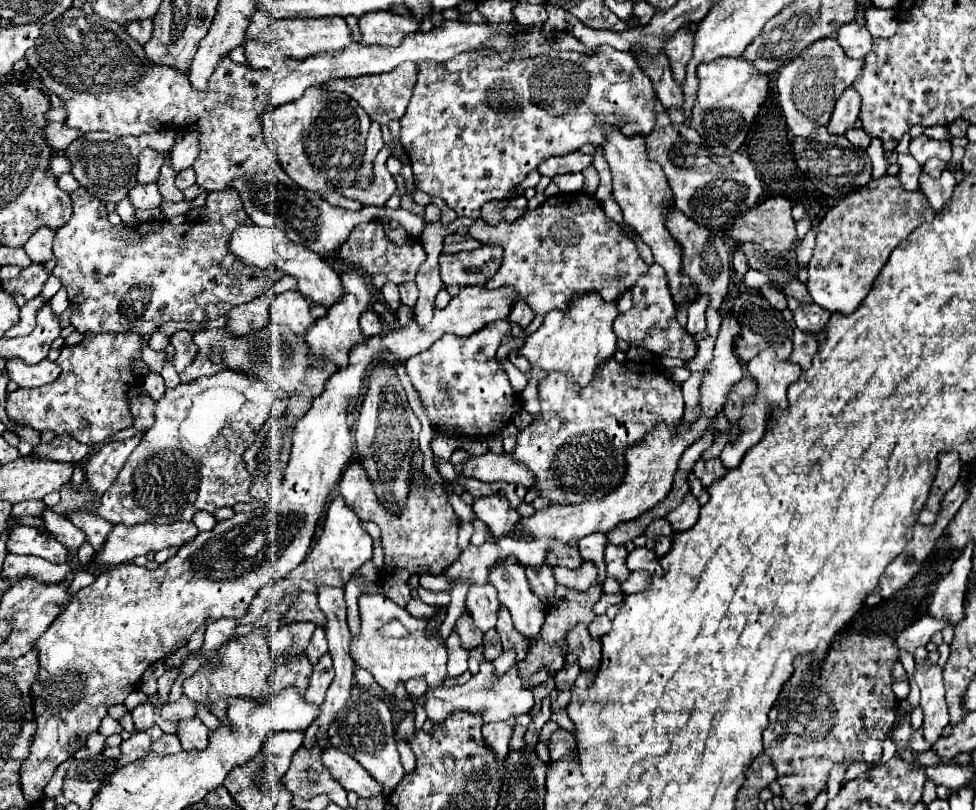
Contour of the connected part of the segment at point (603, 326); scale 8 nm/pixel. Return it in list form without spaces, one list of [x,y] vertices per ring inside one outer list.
[[[598,293],[574,297],[574,303],[570,303],[570,309],[566,313],[550,311],[544,317],[542,327],[526,337],[518,353],[524,355],[542,373],[572,375],[574,383],[586,387],[594,379],[596,369],[608,359],[612,359],[612,355],[616,353],[616,335],[612,329],[612,321],[616,319],[616,315],[616,303],[602,301]]]

